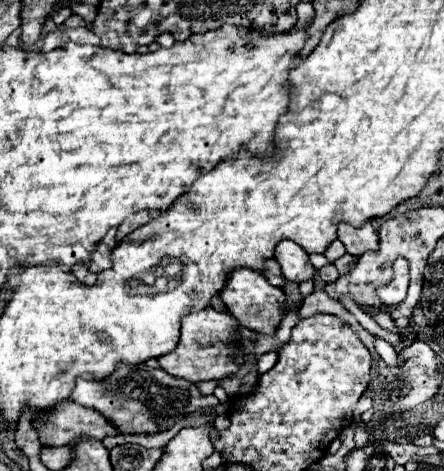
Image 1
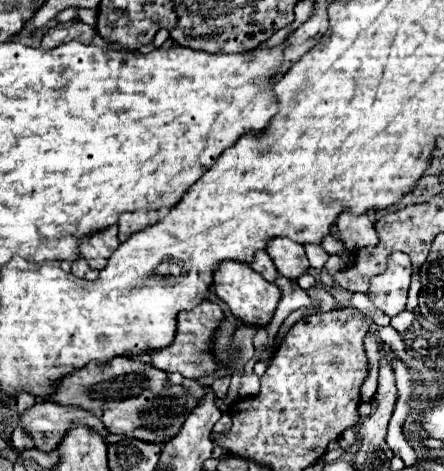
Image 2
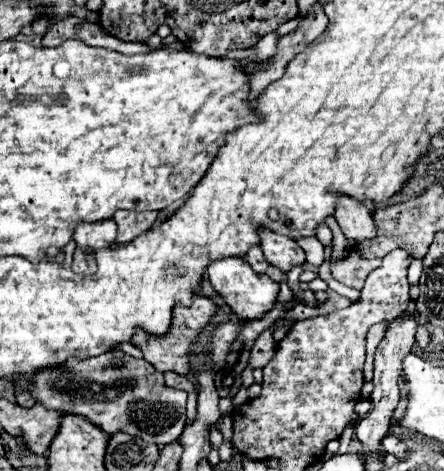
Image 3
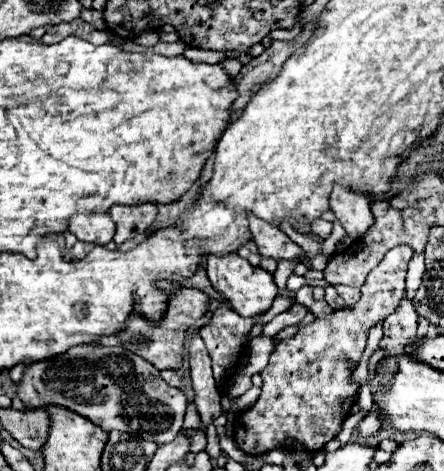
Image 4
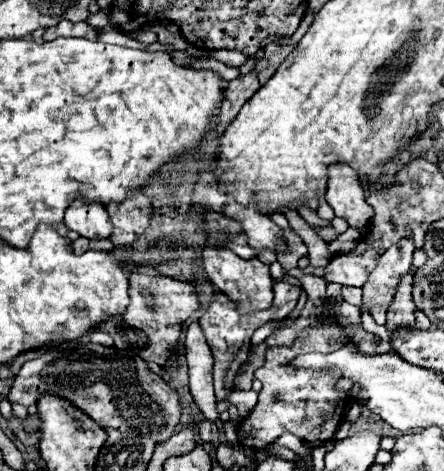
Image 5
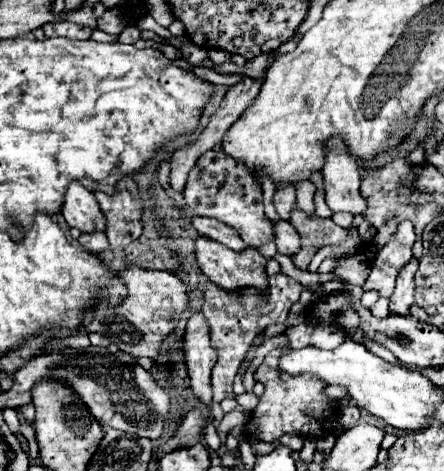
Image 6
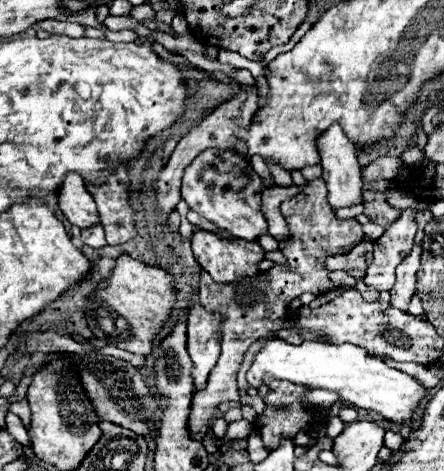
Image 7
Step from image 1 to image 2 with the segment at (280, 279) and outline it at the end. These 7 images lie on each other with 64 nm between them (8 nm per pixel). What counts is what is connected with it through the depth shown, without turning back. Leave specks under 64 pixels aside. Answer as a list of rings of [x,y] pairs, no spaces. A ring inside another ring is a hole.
[[[258,250],[258,252],[254,254],[254,262],[250,262],[250,266],[252,266],[258,274],[262,274],[266,280],[270,280],[270,282],[274,282],[276,276],[278,276],[276,266],[272,266],[270,256],[268,256],[264,250]]]

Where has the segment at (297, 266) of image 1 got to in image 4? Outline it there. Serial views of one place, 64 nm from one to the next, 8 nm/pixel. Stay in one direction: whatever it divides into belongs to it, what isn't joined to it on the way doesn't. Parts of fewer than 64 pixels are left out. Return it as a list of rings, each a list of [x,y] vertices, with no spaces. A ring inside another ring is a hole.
[[[248,212],[248,224],[252,240],[262,256],[284,260],[284,258],[296,258],[300,254],[300,246],[294,244],[278,226],[256,218],[252,212]]]

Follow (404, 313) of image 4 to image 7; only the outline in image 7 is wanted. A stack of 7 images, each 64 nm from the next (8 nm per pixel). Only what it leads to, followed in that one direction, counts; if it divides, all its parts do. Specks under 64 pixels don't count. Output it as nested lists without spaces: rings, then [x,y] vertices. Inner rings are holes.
[[[414,244],[412,252],[402,260],[402,264],[396,268],[396,284],[390,290],[390,304],[408,310],[408,302],[416,290],[416,272],[420,268],[420,256],[422,256],[422,246]]]

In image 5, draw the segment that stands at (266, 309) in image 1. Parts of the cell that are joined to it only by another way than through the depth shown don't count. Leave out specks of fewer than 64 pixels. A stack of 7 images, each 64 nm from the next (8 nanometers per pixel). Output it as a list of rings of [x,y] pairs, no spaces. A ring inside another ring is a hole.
[[[204,246],[200,252],[202,252],[202,268],[208,280],[232,300],[240,300],[244,304],[240,312],[254,312],[260,308],[268,308],[268,304],[272,304],[272,278],[268,264],[260,262],[256,256],[244,260],[222,246]]]

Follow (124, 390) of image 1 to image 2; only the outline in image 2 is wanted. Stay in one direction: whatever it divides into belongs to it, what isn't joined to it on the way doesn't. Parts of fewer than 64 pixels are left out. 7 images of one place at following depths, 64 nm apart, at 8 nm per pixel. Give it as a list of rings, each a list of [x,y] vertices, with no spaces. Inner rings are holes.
[[[116,356],[106,364],[90,362],[84,368],[76,368],[74,372],[58,380],[56,390],[52,392],[52,396],[48,396],[48,400],[60,406],[74,406],[90,412],[112,434],[162,444],[172,440],[182,430],[184,420],[198,404],[180,384],[168,386],[166,372],[154,368],[152,364],[132,360],[128,356]]]

